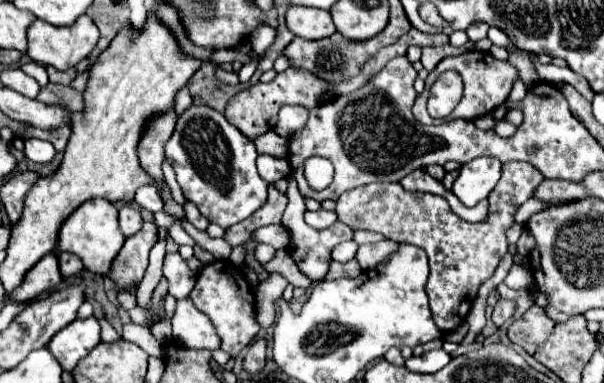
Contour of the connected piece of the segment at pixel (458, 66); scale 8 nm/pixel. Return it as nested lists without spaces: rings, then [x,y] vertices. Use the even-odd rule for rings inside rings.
[[[467,50],[459,56],[451,56],[451,58],[445,58],[437,64],[437,68],[433,72],[429,72],[427,80],[425,80],[425,92],[417,96],[415,100],[415,106],[413,106],[413,114],[415,118],[421,122],[421,124],[439,124],[439,122],[445,122],[445,120],[451,120],[451,118],[443,118],[443,120],[435,120],[429,116],[427,112],[427,98],[429,98],[429,88],[431,84],[445,72],[445,70],[455,70],[461,74],[463,78],[463,98],[461,98],[461,104],[457,106],[455,110],[455,118],[463,118],[463,120],[475,120],[479,116],[485,116],[485,114],[491,114],[495,108],[499,108],[505,98],[509,96],[519,72],[513,64],[509,62],[501,62],[501,60],[495,60],[489,52],[479,52],[479,50]]]

